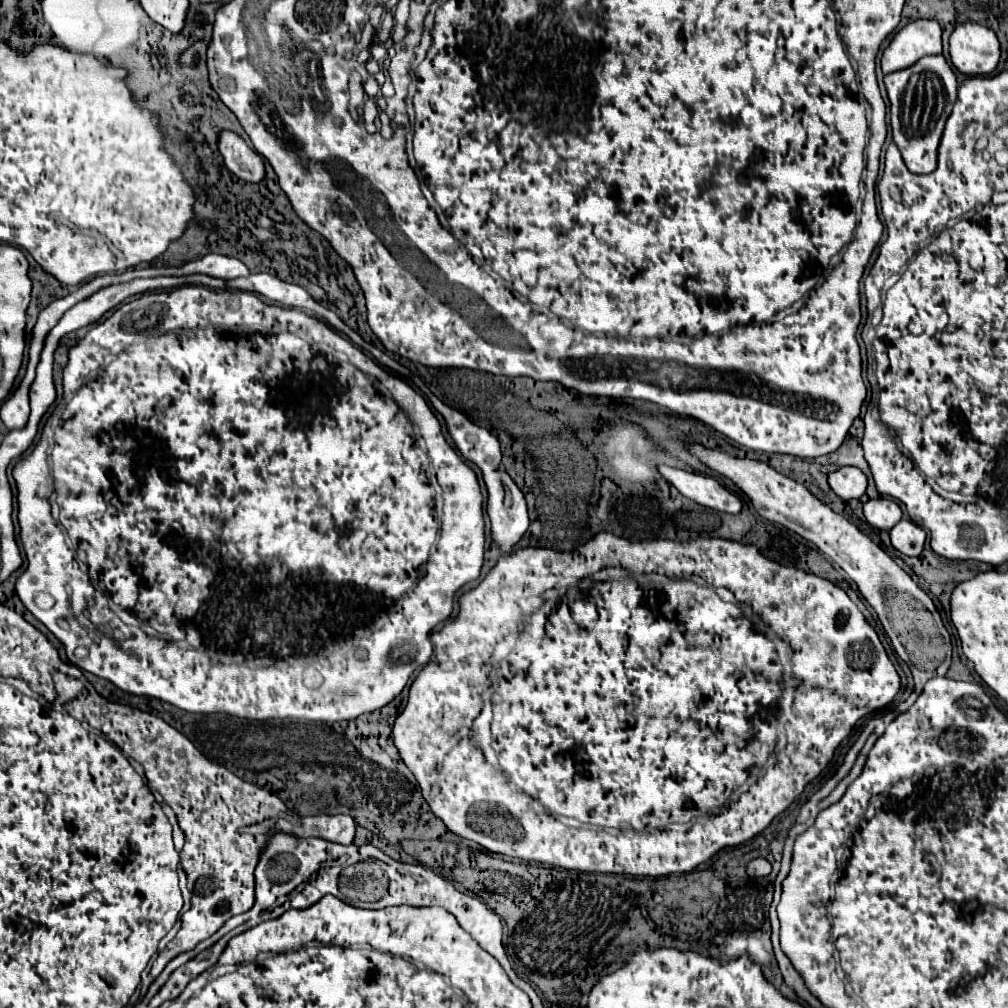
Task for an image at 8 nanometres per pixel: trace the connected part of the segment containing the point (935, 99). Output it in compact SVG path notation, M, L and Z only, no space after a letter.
M925 56L911 68L885 76L887 96L891 102L891 130L907 168L915 174L929 174L937 166L937 146L945 122L957 100L957 76L945 58Z

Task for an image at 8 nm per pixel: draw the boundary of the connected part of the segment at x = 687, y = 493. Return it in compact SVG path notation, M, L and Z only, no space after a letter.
M659 466L659 472L663 478L675 486L685 498L729 514L741 512L741 498L733 492L729 492L721 482L717 482L713 476L701 476L695 472L685 472L671 466Z

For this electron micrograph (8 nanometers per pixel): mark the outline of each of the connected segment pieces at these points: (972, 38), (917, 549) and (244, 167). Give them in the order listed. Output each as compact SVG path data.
M959 24L949 38L953 66L965 76L985 76L997 68L999 40L981 24Z
M903 518L899 524L895 524L889 534L891 534L891 544L899 552L907 556L919 556L923 552L925 530L915 522L911 522L909 518Z
M221 130L219 152L225 158L225 166L239 178L247 182L259 182L265 176L263 158L255 150L251 150L239 134L231 130Z

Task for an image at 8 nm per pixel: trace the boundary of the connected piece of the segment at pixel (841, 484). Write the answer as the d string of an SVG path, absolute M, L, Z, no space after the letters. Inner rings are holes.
M841 466L829 474L829 486L843 500L861 498L867 490L867 476L857 466Z

